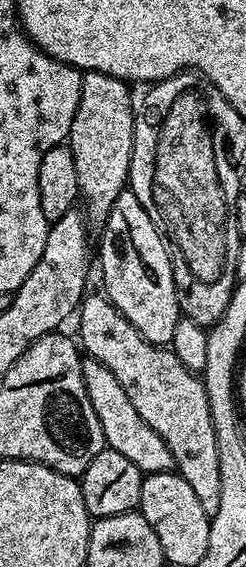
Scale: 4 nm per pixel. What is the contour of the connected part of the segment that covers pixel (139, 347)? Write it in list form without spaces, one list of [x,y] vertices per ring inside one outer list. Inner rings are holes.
[[[90,292],[79,306],[81,337],[79,345],[95,358],[127,391],[135,411],[143,415],[151,427],[167,443],[176,472],[191,486],[211,518],[219,511],[219,447],[215,447],[215,427],[211,423],[207,391],[198,374],[193,373],[174,355],[172,348],[152,345],[127,323],[123,314],[109,301],[104,292]]]

